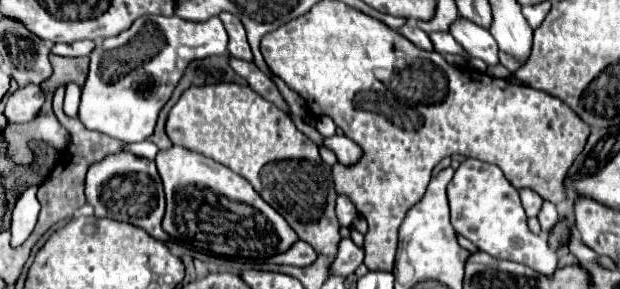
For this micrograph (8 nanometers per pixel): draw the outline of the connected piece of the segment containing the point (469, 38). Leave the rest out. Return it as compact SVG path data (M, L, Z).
M458 18L452 26L450 26L450 34L462 44L462 48L472 56L472 58L480 58L484 60L488 66L498 66L498 44L496 40L492 40L492 34L476 24L472 24L470 20Z

